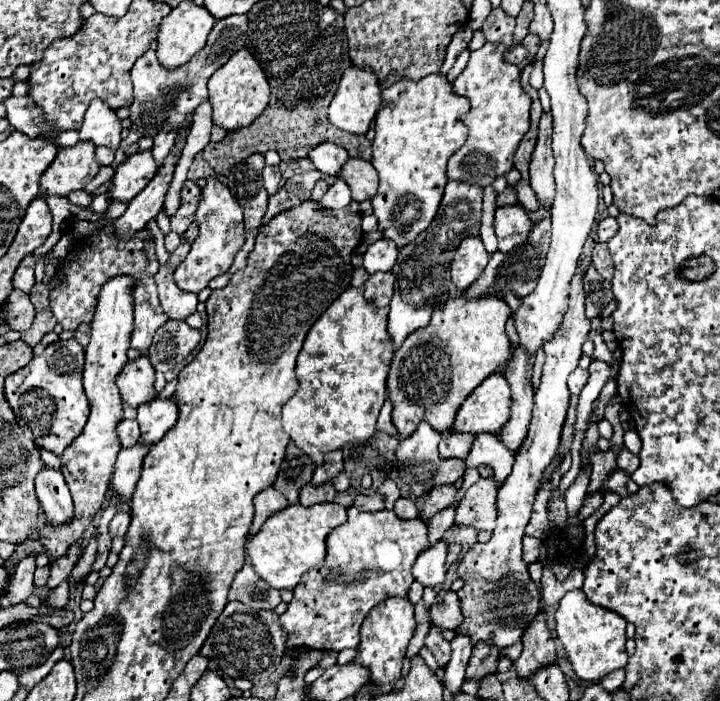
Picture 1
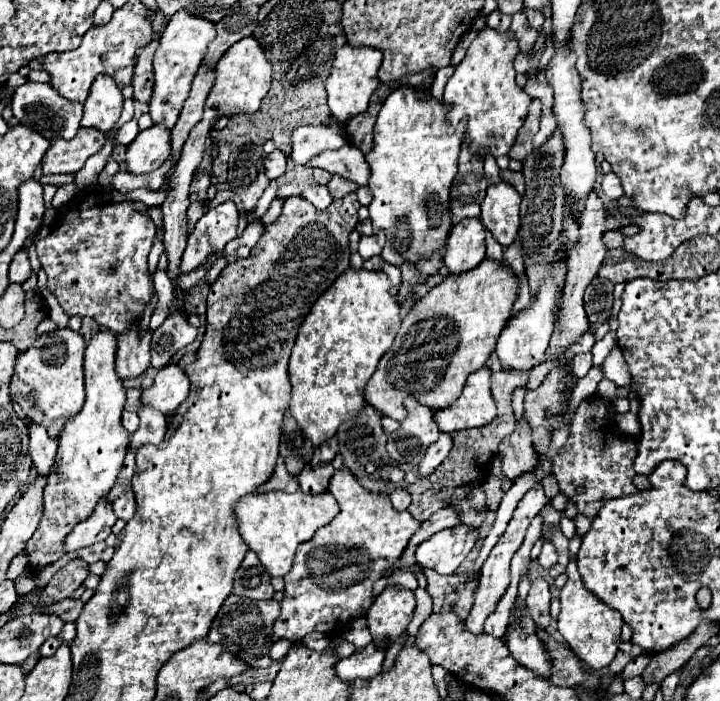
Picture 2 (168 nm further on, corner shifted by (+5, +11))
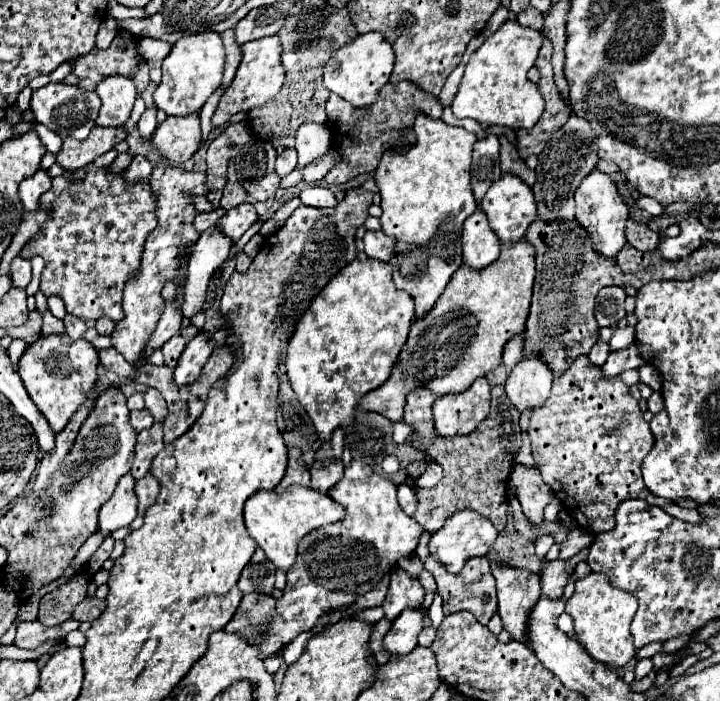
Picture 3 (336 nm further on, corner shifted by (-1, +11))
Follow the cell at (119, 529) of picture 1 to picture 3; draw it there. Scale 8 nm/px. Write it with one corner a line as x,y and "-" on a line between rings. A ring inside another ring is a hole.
148,473
146,477
142,477
138,483
136,483
136,495
138,495
138,513
144,515
146,509
156,501
162,485
158,485
160,481

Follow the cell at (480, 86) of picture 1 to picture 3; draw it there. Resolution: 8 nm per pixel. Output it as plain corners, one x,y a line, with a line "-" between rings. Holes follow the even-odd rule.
506,21
470,57
460,91
452,103
453,114
459,119
472,118
480,123
506,125
514,131
532,129
544,113
544,99
526,73
536,63
542,39
538,29
522,27
518,21

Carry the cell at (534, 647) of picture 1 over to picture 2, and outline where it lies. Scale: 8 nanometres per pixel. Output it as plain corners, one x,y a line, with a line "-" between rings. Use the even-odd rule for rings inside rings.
536,579
526,597
526,609
534,619
538,629
546,629
550,625
550,585
542,579

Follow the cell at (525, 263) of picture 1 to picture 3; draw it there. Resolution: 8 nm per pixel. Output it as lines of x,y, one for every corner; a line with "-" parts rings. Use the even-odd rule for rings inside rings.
570,115
566,125
558,129
544,147
544,151
538,155
538,167
536,167
536,183
534,183
534,195
538,203
538,217
544,219
574,219
574,191
580,185
580,181
596,169
600,157
598,157
598,145
596,145
596,131
590,127
590,123
578,115

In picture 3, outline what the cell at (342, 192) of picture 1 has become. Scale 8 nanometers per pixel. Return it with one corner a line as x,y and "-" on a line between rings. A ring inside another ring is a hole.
306,187
300,193
300,201
306,207
320,207
320,209
336,207
338,205
334,193
330,189
324,189
324,187

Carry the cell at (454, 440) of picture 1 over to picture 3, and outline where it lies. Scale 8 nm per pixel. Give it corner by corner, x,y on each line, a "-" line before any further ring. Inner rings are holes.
428,459
428,467
426,467
426,471
422,473
422,477
418,477
416,485
418,485
420,489
426,489
426,487
434,487
440,479
442,479
442,467
440,467
436,461
430,461
430,459

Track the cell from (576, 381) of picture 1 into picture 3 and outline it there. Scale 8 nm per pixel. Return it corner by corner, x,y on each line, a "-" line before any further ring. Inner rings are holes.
600,341
600,343
596,343
596,345
592,347
592,351
588,353
588,357
590,357
590,361
592,361
596,367
602,367
604,361
606,361
606,357
608,357
608,353
610,353
610,345
604,343
604,341

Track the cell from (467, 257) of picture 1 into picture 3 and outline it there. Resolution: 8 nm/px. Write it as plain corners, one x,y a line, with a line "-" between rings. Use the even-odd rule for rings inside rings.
474,211
464,221
462,251
464,251
464,263
474,269
482,269
498,259
500,239
490,229
484,211

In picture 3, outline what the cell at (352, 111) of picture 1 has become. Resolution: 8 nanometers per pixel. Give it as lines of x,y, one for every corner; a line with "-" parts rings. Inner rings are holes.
368,31
358,35
354,41
340,47
324,65
324,87
342,99
350,101
354,107
370,105
376,99
376,93
382,85
388,83
394,67
394,49
392,45
378,33

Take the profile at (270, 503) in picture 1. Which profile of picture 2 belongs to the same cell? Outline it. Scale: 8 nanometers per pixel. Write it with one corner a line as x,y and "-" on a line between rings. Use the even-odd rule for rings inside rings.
278,459
272,477
258,487
258,493
266,493
266,491
284,491
284,493
298,491
298,481
292,479
290,473
286,473
286,467
284,467
282,459

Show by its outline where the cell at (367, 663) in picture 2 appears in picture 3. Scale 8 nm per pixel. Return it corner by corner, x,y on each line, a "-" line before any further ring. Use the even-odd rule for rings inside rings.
424,605
408,607
394,621
390,633
384,639
384,647
390,655
406,655
418,645
418,635
424,629

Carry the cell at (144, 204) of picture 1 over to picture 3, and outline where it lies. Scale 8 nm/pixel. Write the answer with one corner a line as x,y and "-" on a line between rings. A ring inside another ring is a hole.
228,29
224,33
220,33
222,41
224,41
224,49
226,49
226,69
224,69
224,81
222,87
228,87
230,81
234,79
234,73
242,61
242,47
236,43
236,35
234,29

